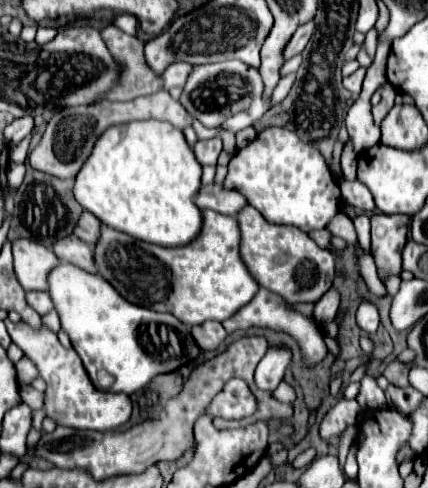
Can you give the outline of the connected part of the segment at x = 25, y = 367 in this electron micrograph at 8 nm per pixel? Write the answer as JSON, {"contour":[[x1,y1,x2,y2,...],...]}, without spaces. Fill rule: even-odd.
{"contour":[[22,358,18,364,16,364,16,370,18,370,18,382,22,386,28,386,38,374,36,374,36,368,32,368,32,364,28,362,28,358]]}

